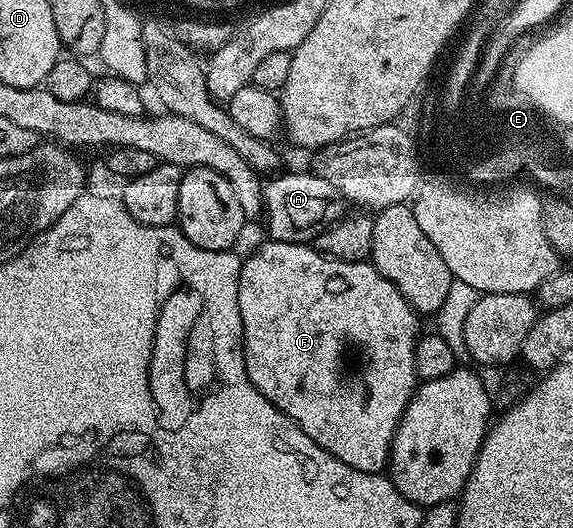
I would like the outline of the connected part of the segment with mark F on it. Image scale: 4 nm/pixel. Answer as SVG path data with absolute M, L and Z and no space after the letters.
M267 241L264 247L259 247L251 256L243 259L243 268L239 270L239 288L237 301L241 309L243 322L243 356L245 369L249 381L253 381L255 388L265 396L281 413L285 413L296 423L321 449L333 453L337 461L345 461L345 465L353 465L353 469L361 469L365 473L374 475L382 472L388 466L391 454L391 442L395 430L399 427L401 417L409 405L411 396L415 394L417 386L417 372L415 369L415 344L420 338L420 316L401 297L397 285L385 277L381 277L379 270L370 261L350 263L333 259L324 255L322 251L305 243L276 243Z

